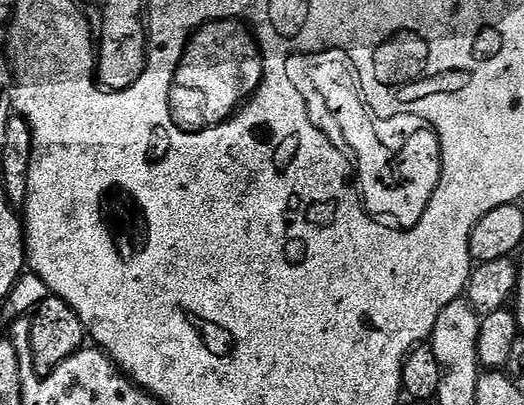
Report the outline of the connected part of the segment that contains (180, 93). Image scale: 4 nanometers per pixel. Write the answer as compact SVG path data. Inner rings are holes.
M217 19L195 31L186 44L174 83L168 85L169 112L175 121L189 121L208 103L210 121L214 119L212 115L218 115L222 123L227 123L236 108L250 99L261 81L262 51L254 31L237 19Z

